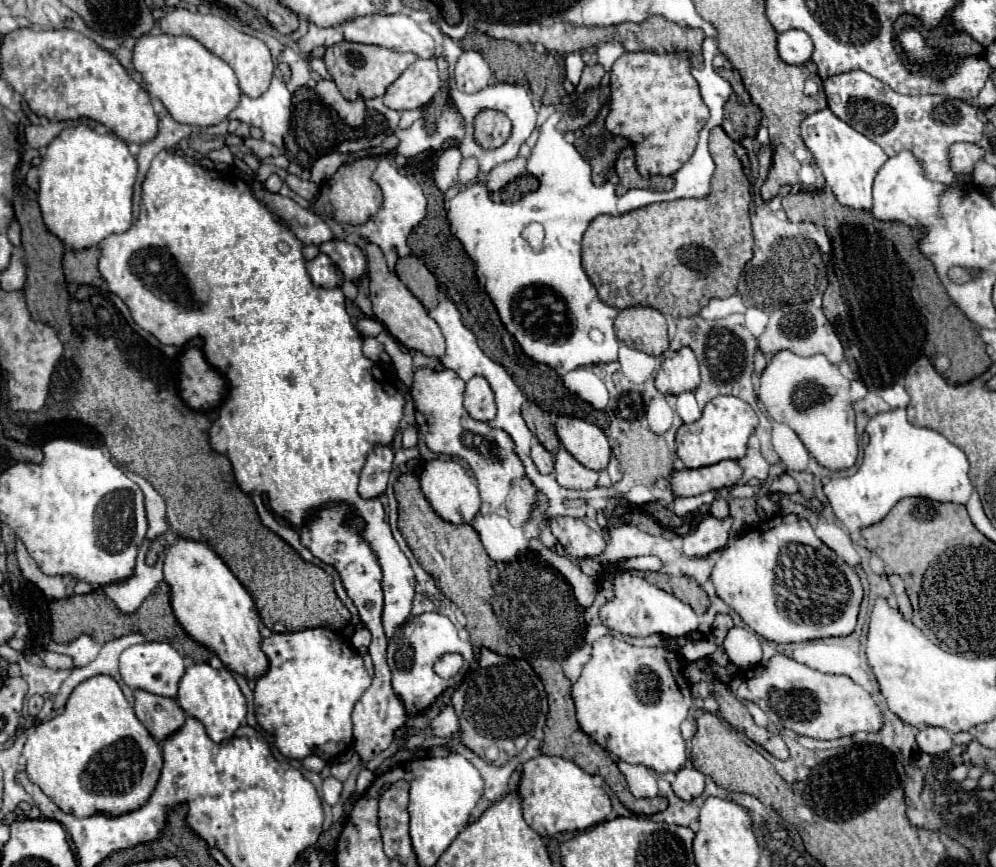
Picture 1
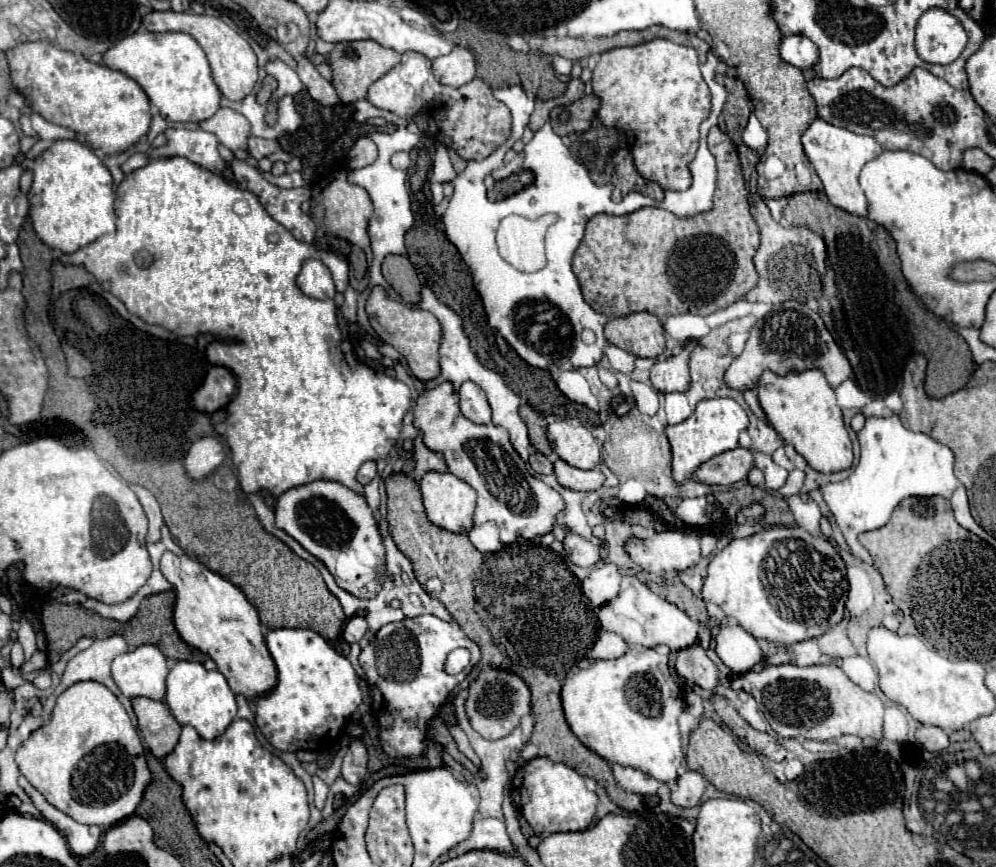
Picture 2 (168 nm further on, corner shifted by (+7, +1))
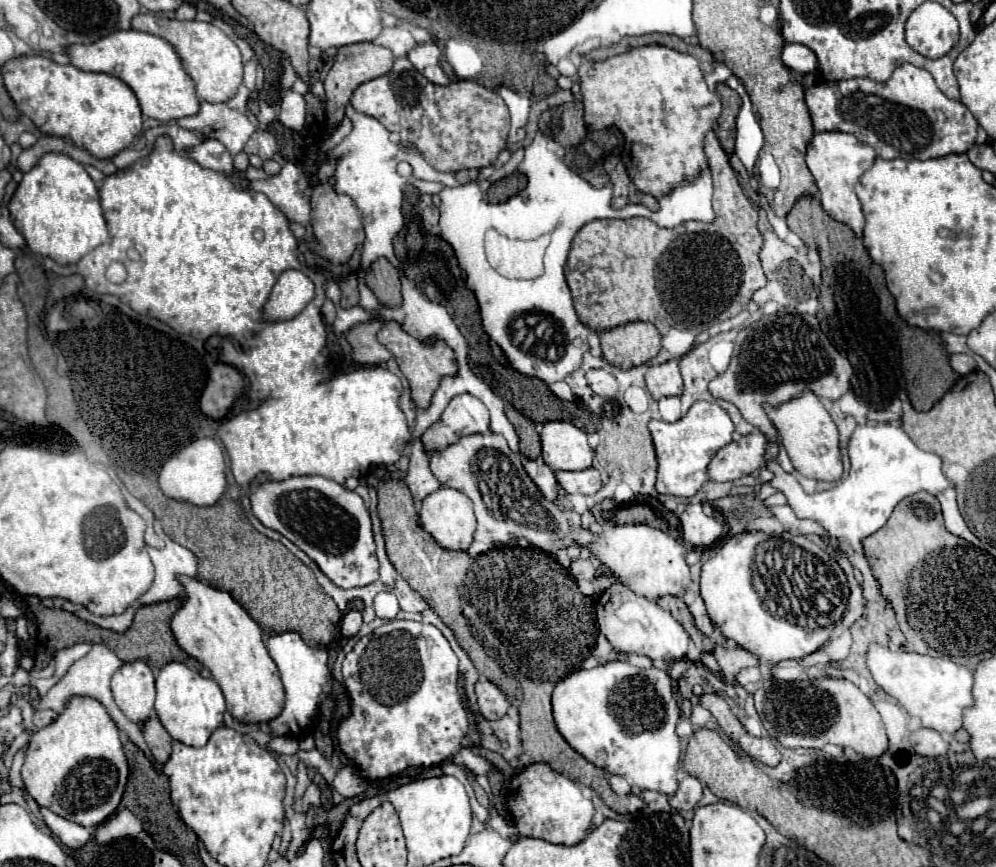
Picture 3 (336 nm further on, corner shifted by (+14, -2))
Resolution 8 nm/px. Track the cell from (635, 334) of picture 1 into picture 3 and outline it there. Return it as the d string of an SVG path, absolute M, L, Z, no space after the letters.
M632 321L600 333L602 355L620 369L630 369L654 359L660 351L660 333L652 323Z

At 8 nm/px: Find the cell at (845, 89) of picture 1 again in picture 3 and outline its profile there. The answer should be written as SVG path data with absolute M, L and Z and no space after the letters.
M902 63L896 67L886 83L872 79L844 79L832 83L820 83L806 89L806 105L812 115L814 131L842 131L856 135L862 143L868 143L882 159L934 159L946 157L946 153L966 153L976 143L978 121L956 99L948 99L934 83L934 77L920 67Z

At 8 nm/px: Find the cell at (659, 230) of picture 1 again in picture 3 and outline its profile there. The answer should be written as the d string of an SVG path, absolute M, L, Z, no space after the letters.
M714 131L706 135L704 153L714 179L712 205L716 211L716 219L712 223L688 221L674 229L664 229L644 217L602 219L586 223L576 233L566 263L566 281L574 297L576 313L584 325L594 331L604 331L630 321L650 321L664 335L668 329L678 327L682 323L682 329L700 333L708 329L710 323L734 317L744 311L752 293L766 285L766 275L758 259L758 251L762 247L762 235L756 229L758 213L742 193L736 175L728 163L728 155L720 147Z

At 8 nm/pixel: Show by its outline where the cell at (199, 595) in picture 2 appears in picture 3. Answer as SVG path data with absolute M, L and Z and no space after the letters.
M178 575L184 587L184 605L172 617L172 633L178 645L206 669L222 687L228 711L244 723L266 723L274 719L284 707L284 687L278 667L266 651L262 629L246 613L230 593L210 587L198 579Z

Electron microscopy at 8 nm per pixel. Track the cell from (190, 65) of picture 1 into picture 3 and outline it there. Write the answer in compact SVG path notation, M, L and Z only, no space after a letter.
M114 31L92 45L72 45L68 49L72 65L82 71L108 73L122 79L138 97L142 113L158 121L174 121L196 115L200 99L194 79L186 73L176 49L162 37L142 31Z

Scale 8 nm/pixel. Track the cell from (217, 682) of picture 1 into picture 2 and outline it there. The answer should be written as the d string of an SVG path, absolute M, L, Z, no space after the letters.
M185 660L175 662L175 666L169 670L167 676L165 702L175 720L181 726L193 726L203 740L219 738L237 714L235 694L231 692L225 676L217 670L213 672L205 670L205 666L199 662L185 662Z

